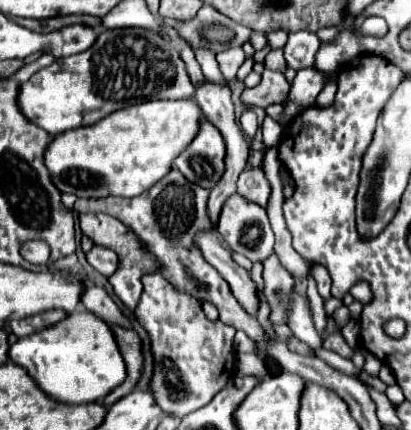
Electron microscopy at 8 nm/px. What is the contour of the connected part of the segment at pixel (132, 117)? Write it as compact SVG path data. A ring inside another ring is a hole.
M193 97L177 101L147 101L143 105L111 113L111 117L105 117L91 127L61 133L49 143L45 151L45 165L51 171L53 183L61 193L73 193L77 197L137 197L173 169L175 157L183 153L183 149L187 149L187 145L195 139L201 119L203 111Z

